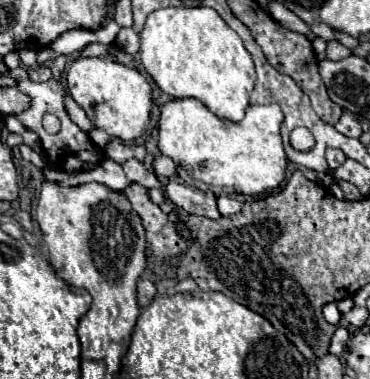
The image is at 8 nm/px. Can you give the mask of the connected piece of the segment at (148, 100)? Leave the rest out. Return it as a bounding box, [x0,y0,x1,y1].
[66,57,152,141]

